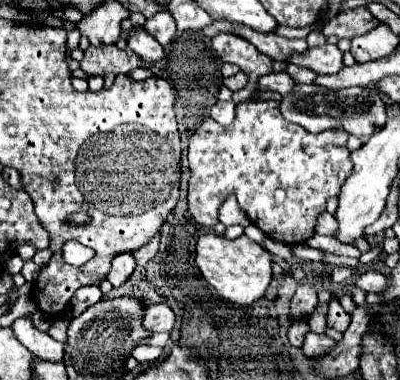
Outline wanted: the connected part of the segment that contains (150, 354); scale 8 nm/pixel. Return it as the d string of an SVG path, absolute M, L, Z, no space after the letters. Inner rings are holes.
M138 346L138 350L134 350L134 358L138 362L156 362L160 356L162 356L162 348L156 348L156 346Z

